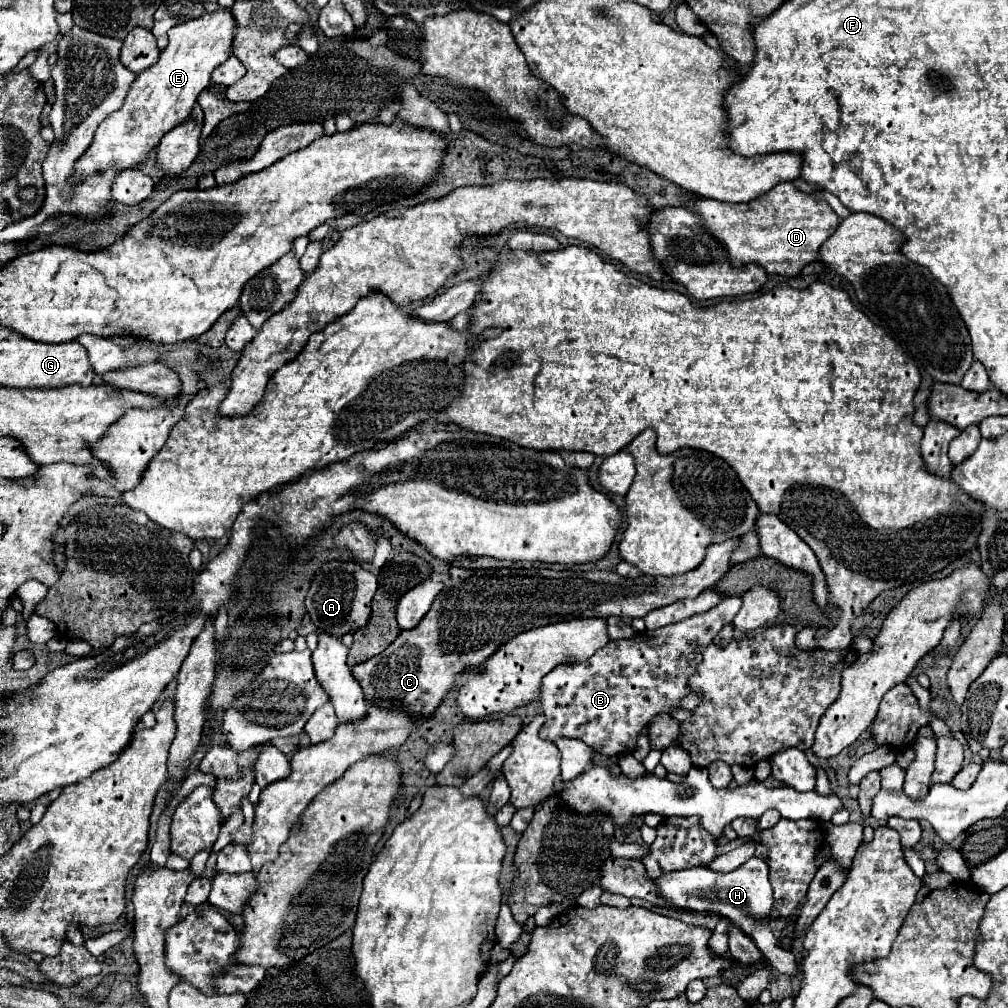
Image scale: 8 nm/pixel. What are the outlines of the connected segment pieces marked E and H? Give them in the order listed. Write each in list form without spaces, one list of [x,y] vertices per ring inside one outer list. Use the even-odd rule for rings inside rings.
[[[229,7],[205,11],[201,17],[175,25],[169,31],[169,45],[165,51],[161,51],[159,61],[137,75],[131,93],[127,93],[123,109],[111,113],[99,125],[91,147],[83,159],[79,159],[73,179],[85,179],[87,175],[103,171],[109,165],[129,169],[143,161],[147,153],[159,145],[159,139],[167,131],[191,117],[191,107],[195,105],[199,93],[209,87],[213,69],[233,55],[235,33],[237,23]]]
[[[751,857],[747,863],[737,867],[731,873],[715,873],[705,867],[693,867],[685,871],[671,871],[667,875],[661,875],[657,881],[659,893],[673,903],[675,907],[687,909],[687,911],[707,911],[723,915],[731,921],[735,921],[737,927],[741,927],[761,949],[761,953],[769,959],[769,963],[783,975],[795,977],[799,973],[795,955],[791,951],[783,951],[775,945],[775,937],[769,925],[769,913],[773,905],[773,889],[769,885],[769,869],[767,863],[759,857]],[[757,919],[763,919],[761,923],[755,923]]]

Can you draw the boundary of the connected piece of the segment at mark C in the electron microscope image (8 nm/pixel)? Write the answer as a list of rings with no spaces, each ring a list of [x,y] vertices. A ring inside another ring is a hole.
[[[741,537],[727,539],[723,543],[715,543],[707,547],[707,555],[703,563],[677,577],[651,577],[651,575],[639,575],[635,579],[619,577],[615,571],[559,571],[551,567],[509,567],[509,569],[463,569],[463,567],[451,567],[451,579],[445,583],[443,593],[439,593],[439,599],[431,605],[431,611],[421,619],[419,627],[413,627],[411,631],[401,631],[397,639],[379,655],[375,655],[371,661],[359,663],[353,667],[353,677],[363,687],[365,699],[375,699],[375,703],[407,703],[411,711],[423,711],[423,715],[431,717],[437,707],[441,705],[443,697],[451,689],[453,677],[463,671],[469,665],[481,667],[483,659],[491,655],[499,645],[507,643],[515,635],[529,631],[533,627],[543,627],[559,621],[579,619],[579,617],[611,617],[617,615],[621,619],[635,619],[645,617],[647,611],[669,605],[673,601],[681,599],[693,599],[701,591],[717,585],[723,575],[731,569],[731,553],[739,549]]]

